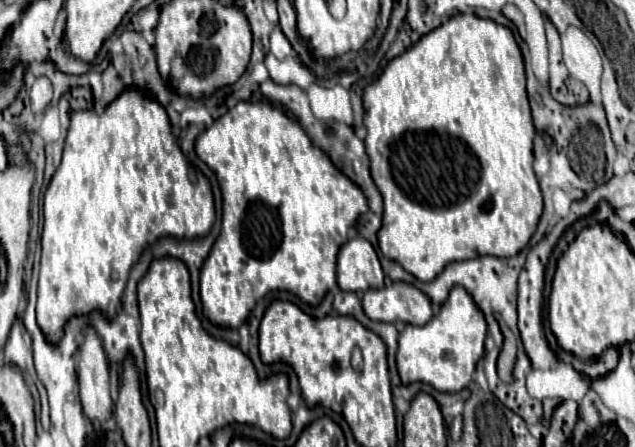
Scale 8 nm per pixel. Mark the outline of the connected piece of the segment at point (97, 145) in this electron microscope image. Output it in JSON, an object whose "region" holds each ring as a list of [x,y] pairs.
{"region":[[[120,94],[102,114],[74,112],[62,164],[44,194],[38,328],[50,344],[58,344],[70,318],[100,310],[112,320],[130,268],[146,246],[166,236],[204,238],[212,224],[210,182],[186,162],[158,102]]]}

